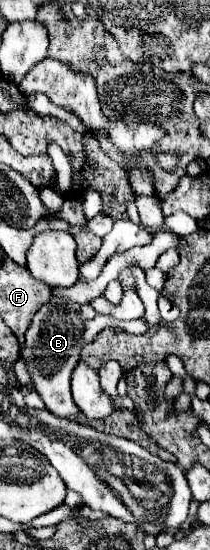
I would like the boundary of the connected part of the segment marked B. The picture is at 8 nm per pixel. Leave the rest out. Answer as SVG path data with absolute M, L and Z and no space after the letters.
M51 299L45 303L37 315L33 317L27 333L25 333L25 343L21 347L21 361L25 363L35 391L43 397L47 409L57 415L57 417L71 417L77 411L77 405L71 399L71 373L79 363L79 353L81 349L95 339L95 335L107 327L113 327L117 319L113 317L97 317L93 321L83 319L81 309L77 303L69 299Z

